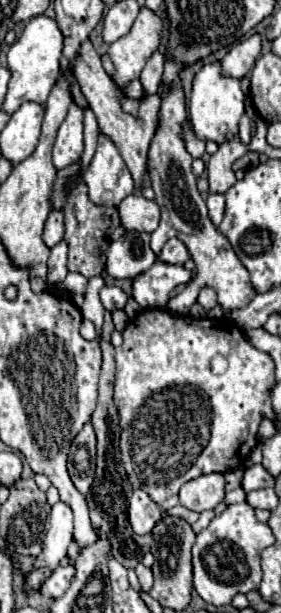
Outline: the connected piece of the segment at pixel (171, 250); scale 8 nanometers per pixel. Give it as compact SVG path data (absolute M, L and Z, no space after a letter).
M170 238L158 258L166 264L184 264L186 260L190 260L190 254L180 238Z

